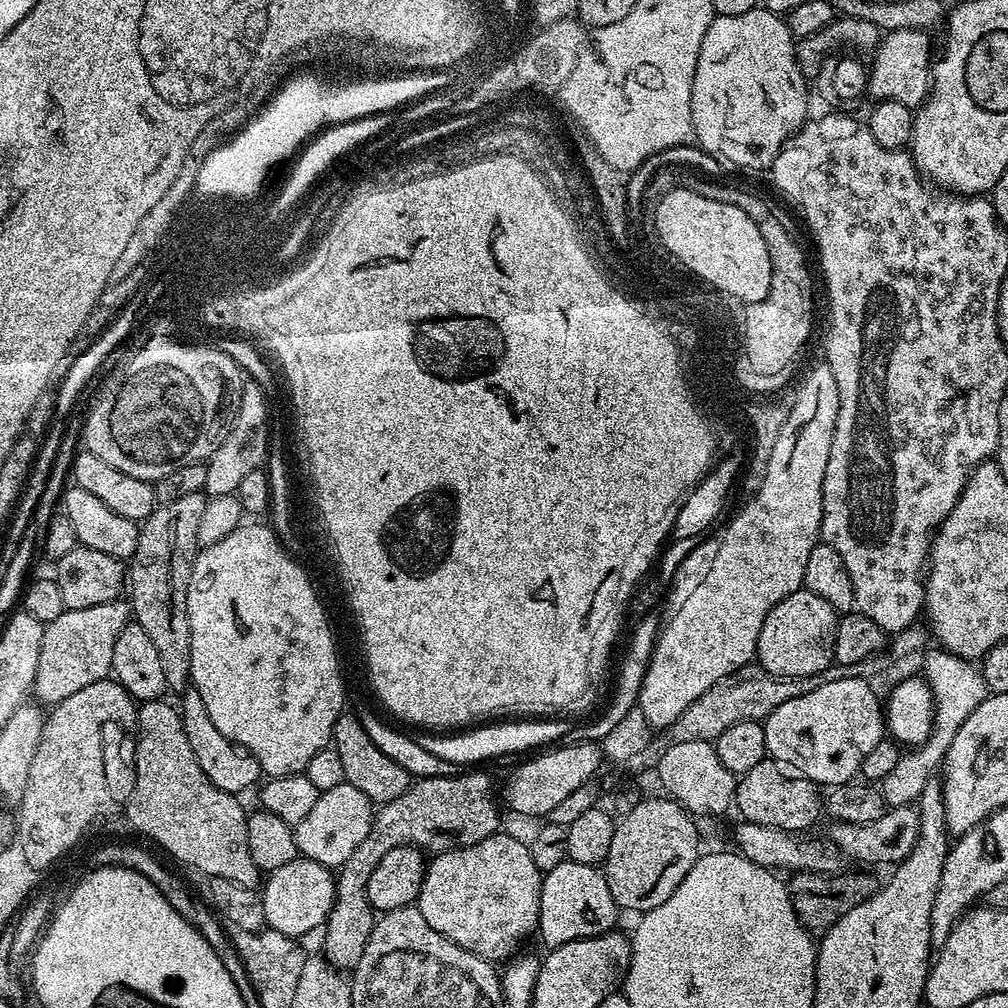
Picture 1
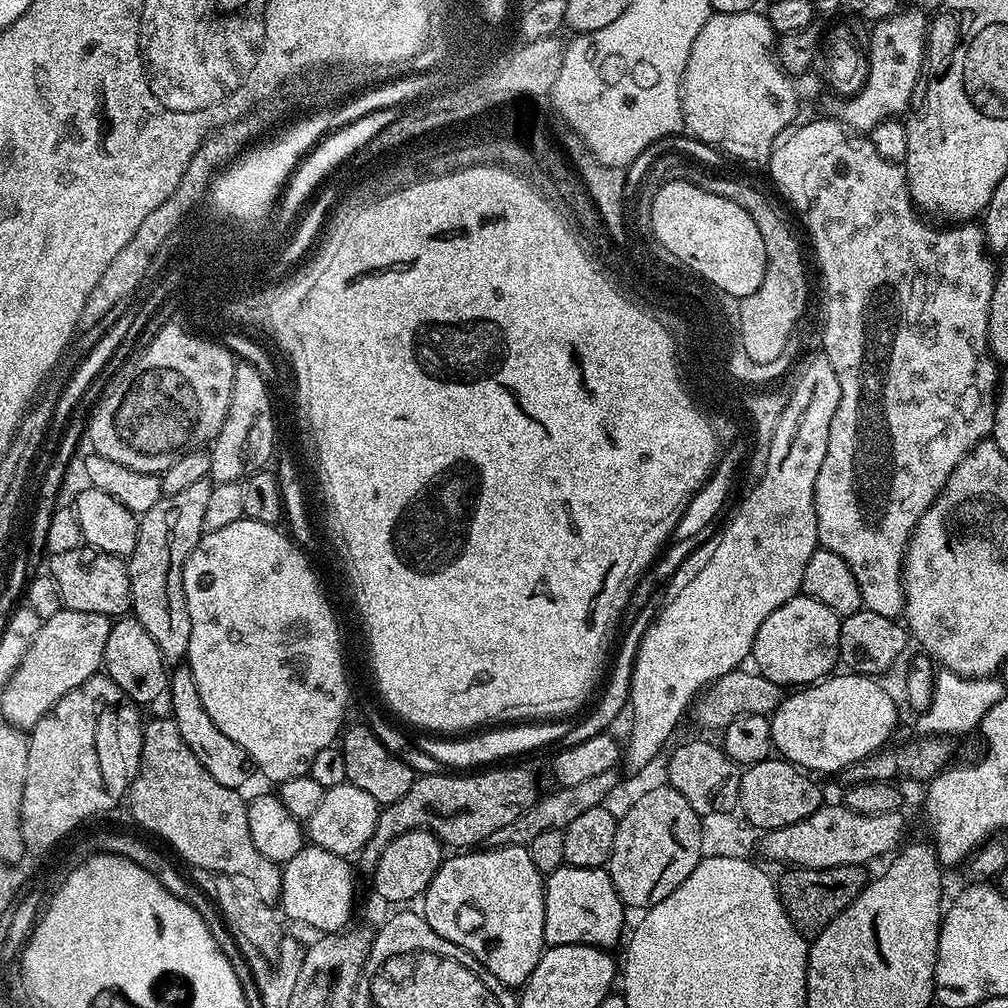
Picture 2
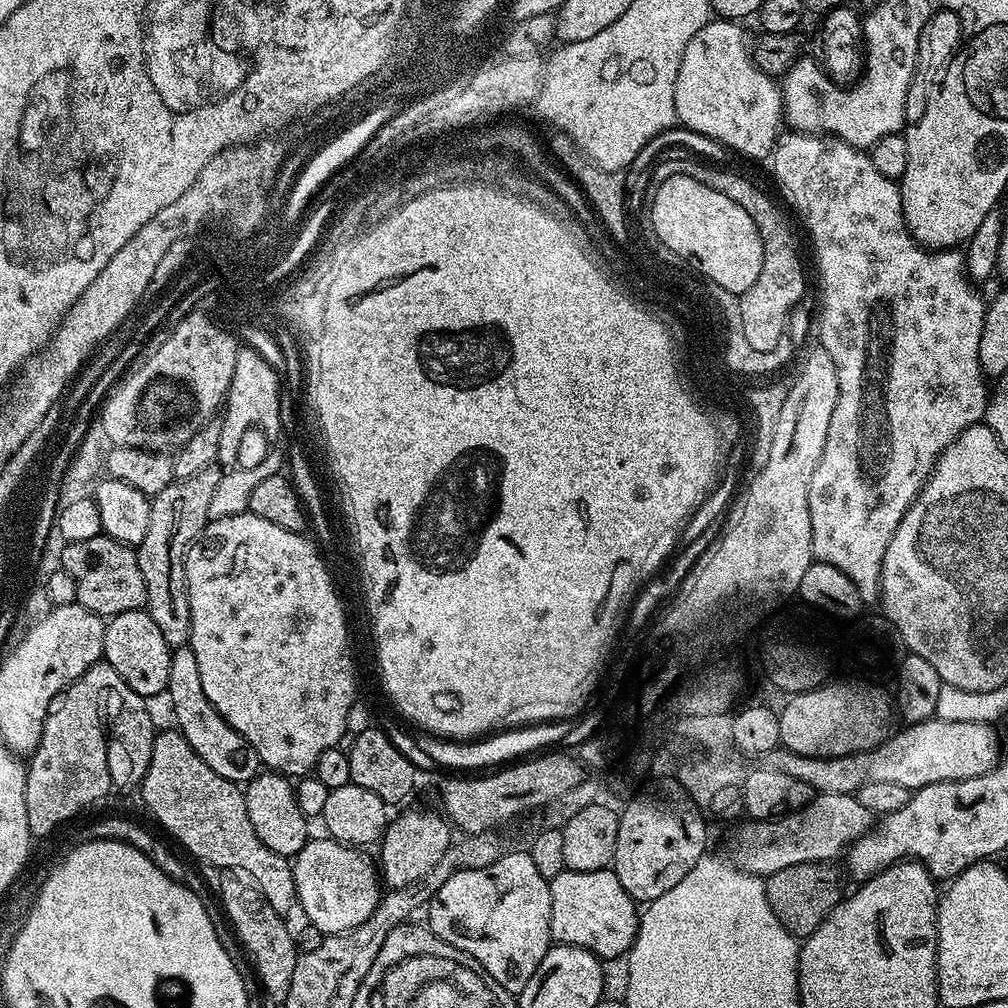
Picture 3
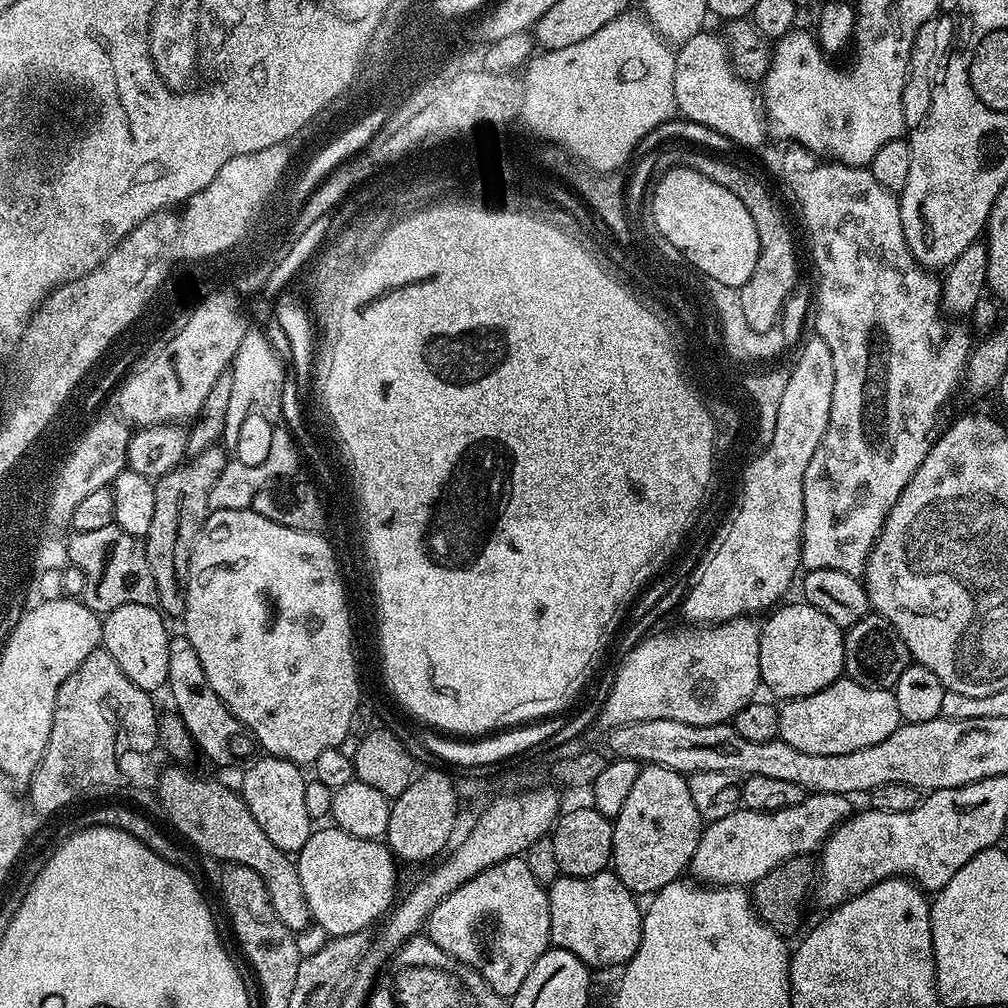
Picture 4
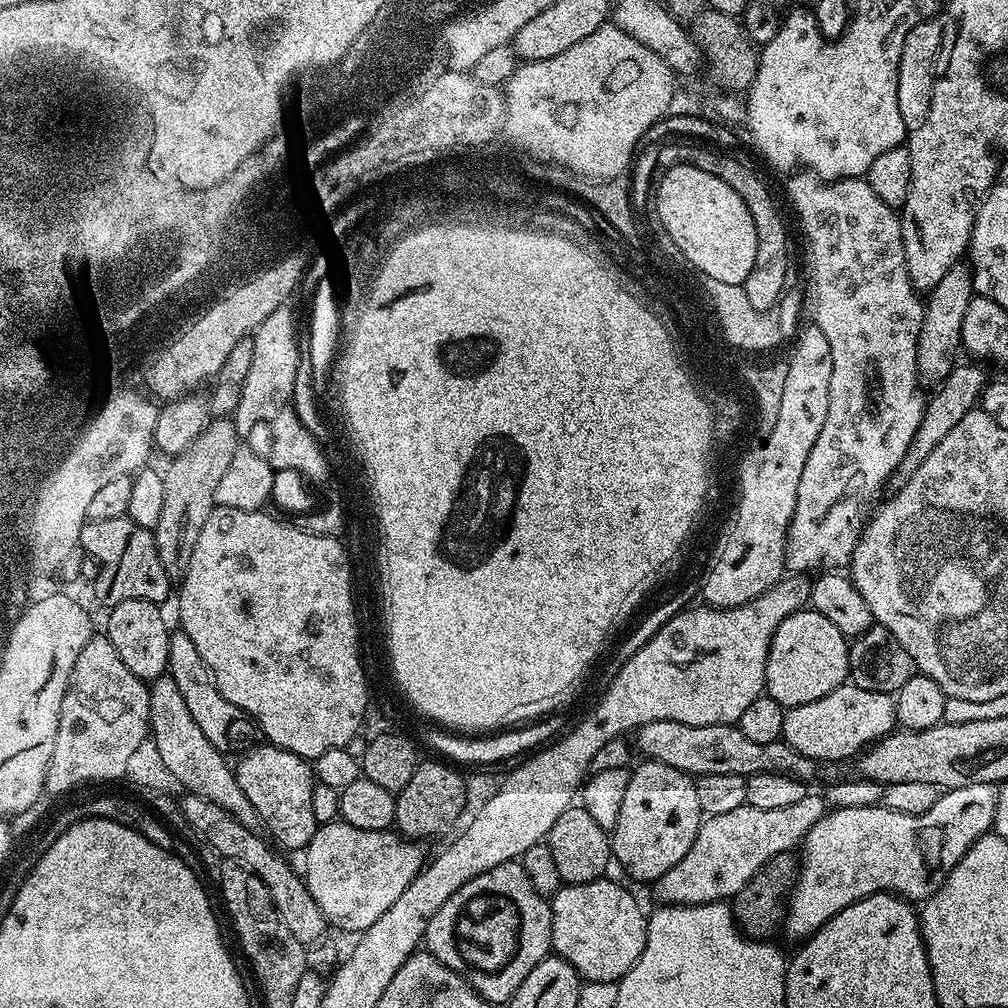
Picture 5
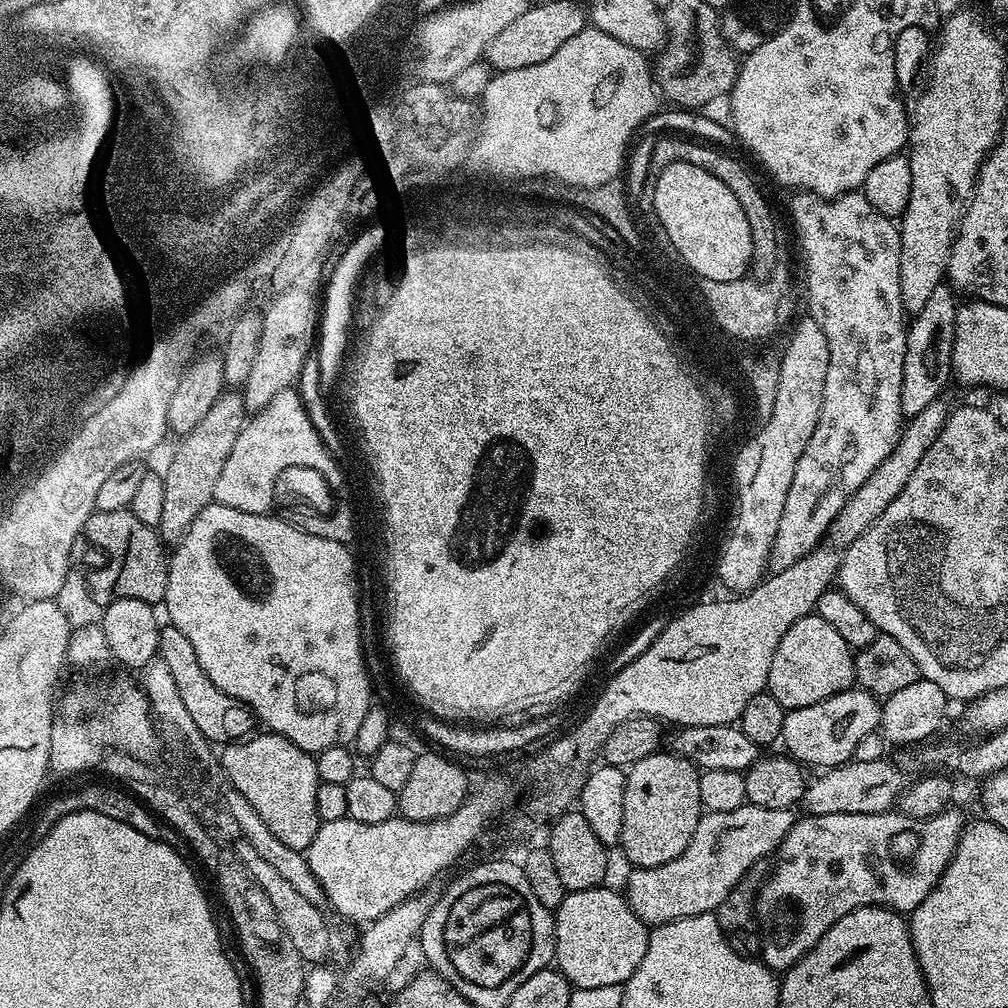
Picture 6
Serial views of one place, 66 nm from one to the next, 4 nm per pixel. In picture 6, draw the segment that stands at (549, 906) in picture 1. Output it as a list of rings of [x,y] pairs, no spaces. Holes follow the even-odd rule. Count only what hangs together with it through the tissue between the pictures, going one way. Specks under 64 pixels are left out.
[[[608,887],[567,893],[554,910],[554,964],[573,989],[623,985],[646,958],[649,925],[640,921],[621,893]]]

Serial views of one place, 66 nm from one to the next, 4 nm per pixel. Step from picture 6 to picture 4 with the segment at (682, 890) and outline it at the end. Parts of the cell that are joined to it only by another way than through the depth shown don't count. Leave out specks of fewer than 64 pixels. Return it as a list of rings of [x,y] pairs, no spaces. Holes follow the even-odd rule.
[[[814,792],[805,795],[798,806],[786,806],[786,810],[755,812],[741,806],[734,814],[711,821],[701,831],[690,865],[691,879],[704,886],[754,885],[790,858],[808,856],[823,848],[830,833],[853,815],[852,803],[842,794]]]

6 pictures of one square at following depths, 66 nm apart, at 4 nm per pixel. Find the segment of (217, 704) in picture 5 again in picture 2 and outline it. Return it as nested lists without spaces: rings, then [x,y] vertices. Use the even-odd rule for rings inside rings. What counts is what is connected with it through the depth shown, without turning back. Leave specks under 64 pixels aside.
[[[176,666],[171,669],[168,677],[168,691],[166,700],[172,703],[170,719],[178,726],[178,734],[182,734],[182,742],[194,750],[194,758],[206,766],[216,781],[222,782],[222,786],[243,789],[243,784],[248,780],[248,768],[250,772],[250,761],[246,750],[238,746],[238,742],[226,738],[218,726],[214,726],[210,714],[206,714],[206,706],[202,706],[202,697],[198,695],[198,685],[194,682],[194,674],[186,666]]]

